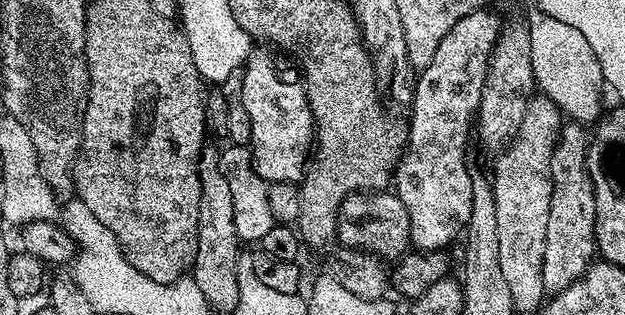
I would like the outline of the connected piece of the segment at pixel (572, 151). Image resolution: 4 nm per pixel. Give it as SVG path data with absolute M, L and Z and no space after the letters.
M569 122L562 127L557 145L551 156L551 210L547 214L547 246L543 252L543 286L546 293L556 294L571 286L589 268L597 252L597 242L593 227L595 226L595 198L593 182L589 179L588 159L591 151L591 136L586 125Z

